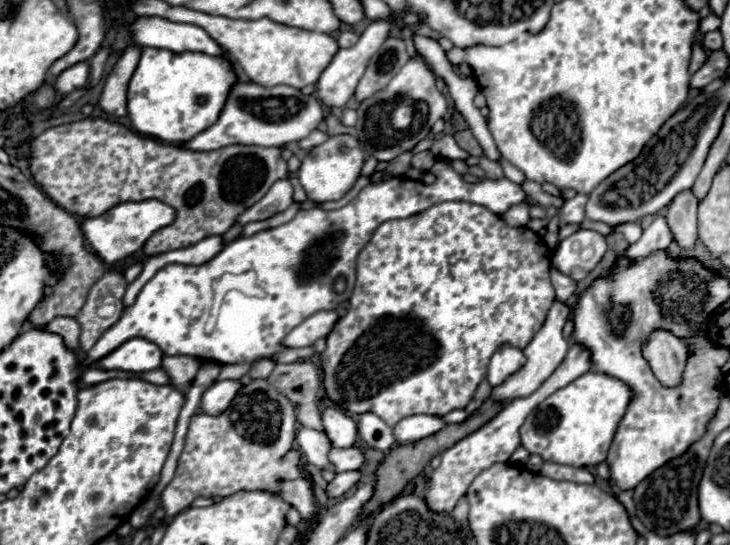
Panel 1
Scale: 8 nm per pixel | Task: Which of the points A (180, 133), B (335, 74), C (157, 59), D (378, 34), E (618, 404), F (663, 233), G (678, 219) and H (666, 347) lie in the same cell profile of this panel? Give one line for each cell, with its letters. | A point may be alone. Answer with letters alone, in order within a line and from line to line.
A C
B D
E
F
G
H

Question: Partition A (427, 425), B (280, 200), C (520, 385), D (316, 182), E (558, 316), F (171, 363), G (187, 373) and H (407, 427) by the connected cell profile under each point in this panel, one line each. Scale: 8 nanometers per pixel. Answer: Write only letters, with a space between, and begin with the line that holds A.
A H
B
C E
D
F G

